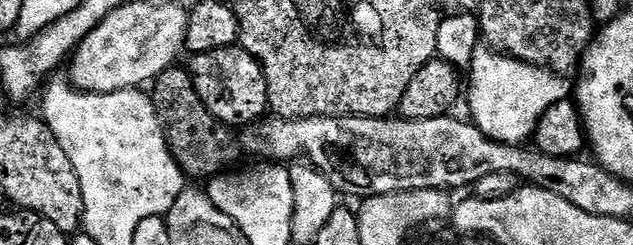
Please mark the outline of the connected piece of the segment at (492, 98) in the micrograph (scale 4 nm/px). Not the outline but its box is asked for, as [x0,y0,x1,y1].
[466,45,570,146]

